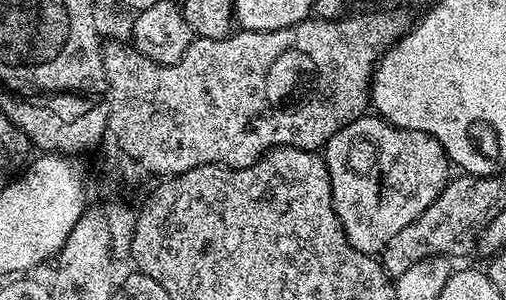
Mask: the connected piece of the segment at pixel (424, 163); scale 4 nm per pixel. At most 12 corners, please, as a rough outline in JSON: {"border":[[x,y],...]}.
{"border":[[363,114],[324,146],[357,252],[381,253],[446,189],[434,136]]}

